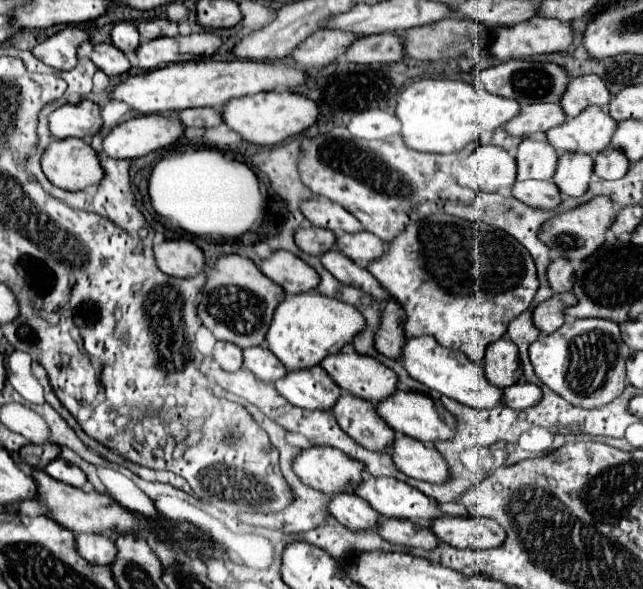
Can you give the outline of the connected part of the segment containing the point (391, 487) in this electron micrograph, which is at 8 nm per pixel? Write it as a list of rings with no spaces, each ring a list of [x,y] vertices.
[[[369,477],[369,481],[363,481],[355,493],[383,517],[409,521],[423,519],[425,523],[443,517],[435,499],[393,477]]]

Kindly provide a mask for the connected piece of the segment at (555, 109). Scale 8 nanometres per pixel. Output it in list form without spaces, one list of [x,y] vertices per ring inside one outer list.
[[[535,103],[525,105],[521,113],[505,125],[505,131],[513,137],[529,137],[537,131],[549,131],[559,123],[565,123],[567,115],[559,103]]]

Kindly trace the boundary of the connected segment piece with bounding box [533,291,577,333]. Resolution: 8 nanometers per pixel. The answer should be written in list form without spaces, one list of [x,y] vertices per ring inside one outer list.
[[[569,291],[569,293],[555,293],[551,299],[539,303],[533,311],[533,321],[535,321],[535,327],[541,331],[541,333],[553,333],[557,331],[563,323],[565,323],[565,315],[563,311],[571,305],[575,305],[577,299],[575,295]]]

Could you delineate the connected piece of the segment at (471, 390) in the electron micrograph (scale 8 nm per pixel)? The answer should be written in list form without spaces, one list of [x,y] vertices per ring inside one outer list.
[[[431,335],[407,339],[407,345],[403,349],[403,365],[413,379],[463,405],[471,405],[475,409],[493,409],[503,399],[503,389],[487,383],[481,365],[471,363],[471,359],[467,359],[467,355],[463,355],[461,351],[451,351],[439,345]]]

